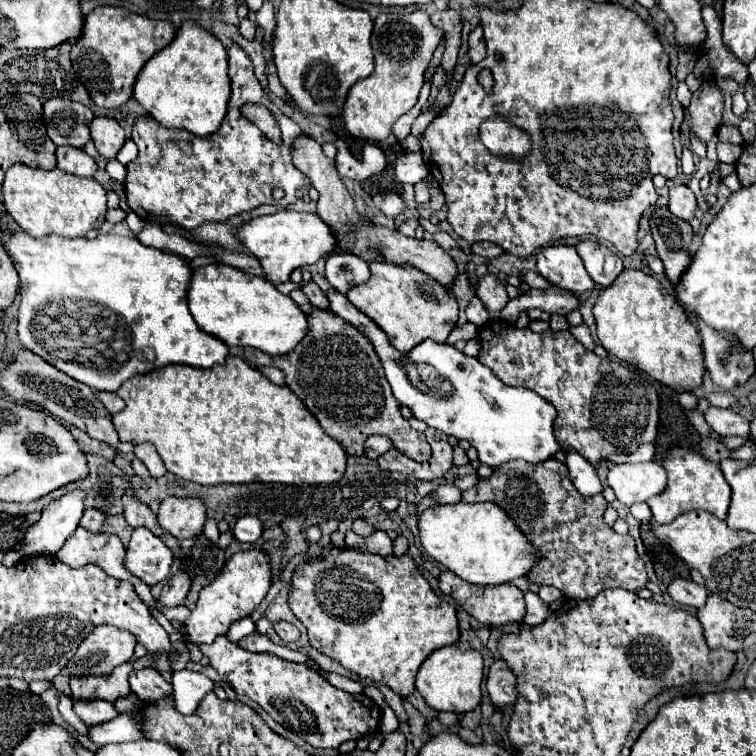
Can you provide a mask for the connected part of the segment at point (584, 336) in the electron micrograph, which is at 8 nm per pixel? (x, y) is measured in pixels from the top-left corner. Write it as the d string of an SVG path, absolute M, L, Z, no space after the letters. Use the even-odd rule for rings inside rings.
M585 325L573 327L573 329L571 329L571 333L573 333L573 337L575 337L577 341L581 341L585 347L591 347L591 345L593 345L593 339L591 339L591 335L589 335L589 329L587 329Z

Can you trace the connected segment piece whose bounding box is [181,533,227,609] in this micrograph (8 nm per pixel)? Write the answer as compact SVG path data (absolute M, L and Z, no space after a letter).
M205 533L197 535L195 545L181 559L185 571L191 575L191 589L189 589L189 595L187 595L185 603L183 603L187 609L195 607L199 591L207 583L211 583L211 579L215 579L215 575L221 571L225 561L227 561L225 549L219 549L215 543L211 543L205 537Z

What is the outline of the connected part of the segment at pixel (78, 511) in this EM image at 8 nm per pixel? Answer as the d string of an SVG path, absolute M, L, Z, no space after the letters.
M73 489L63 497L51 501L41 519L29 527L21 555L55 555L59 547L73 535L85 509L85 491Z

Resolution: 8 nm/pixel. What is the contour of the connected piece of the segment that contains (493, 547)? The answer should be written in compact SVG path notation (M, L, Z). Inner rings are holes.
M455 503L433 505L419 515L419 539L423 549L455 575L477 585L511 583L515 577L525 575L533 561L535 551L521 531L495 503Z

